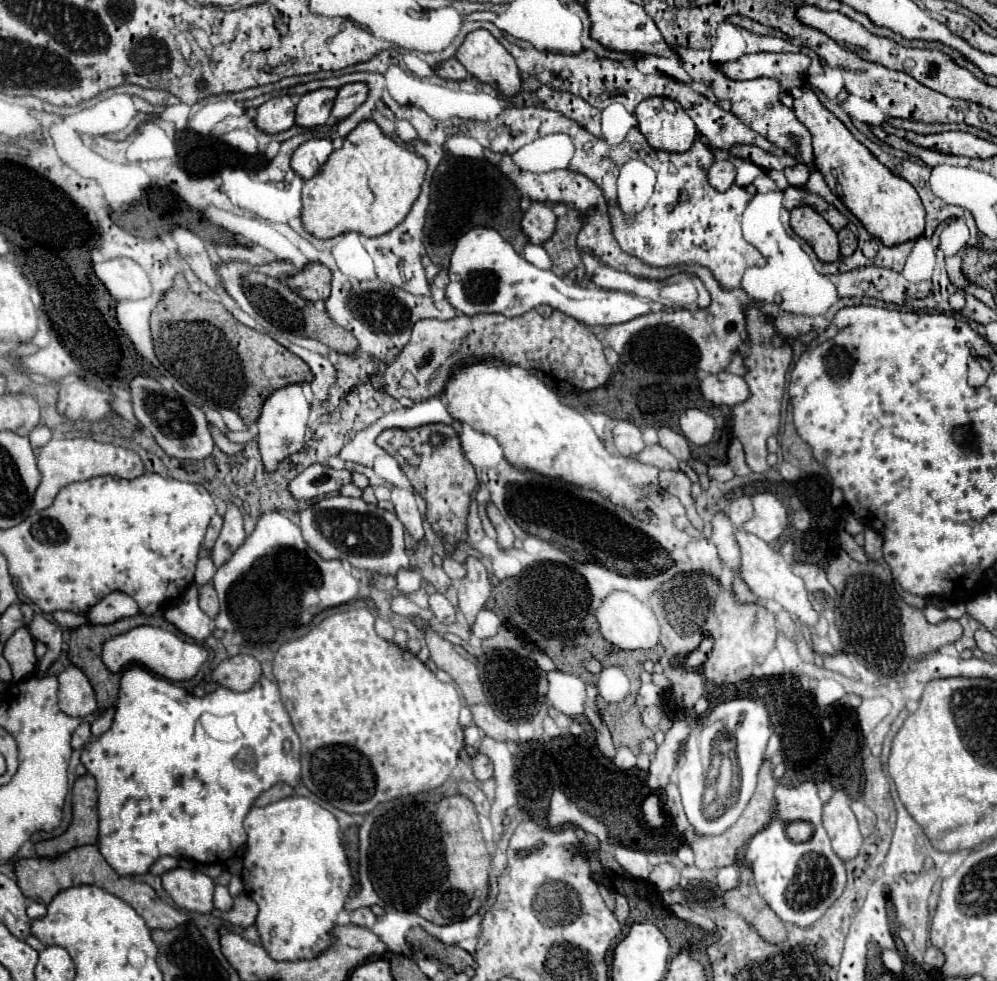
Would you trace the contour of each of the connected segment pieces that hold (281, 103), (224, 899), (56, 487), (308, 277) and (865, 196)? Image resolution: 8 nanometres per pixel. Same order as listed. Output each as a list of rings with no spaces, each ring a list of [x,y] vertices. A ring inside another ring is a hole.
[[[273,96],[269,98],[255,116],[255,124],[259,126],[259,130],[267,132],[267,134],[277,134],[277,132],[285,132],[295,124],[295,108],[297,108],[297,100],[299,96]]]
[[[217,886],[217,888],[215,888],[215,898],[213,898],[213,902],[215,902],[215,908],[221,910],[221,912],[227,912],[227,910],[233,908],[233,898],[231,898],[227,886]]]
[[[53,438],[49,444],[45,444],[39,450],[37,456],[37,466],[41,466],[41,484],[35,492],[33,498],[33,508],[35,510],[45,510],[57,496],[61,488],[73,482],[89,480],[95,476],[111,476],[111,478],[137,478],[145,472],[143,460],[139,458],[137,452],[127,450],[123,446],[113,446],[105,442],[97,442],[93,438]]]
[[[311,262],[303,270],[289,276],[287,286],[301,298],[315,302],[325,300],[325,296],[329,296],[329,280],[331,280],[329,268],[319,262]]]
[[[803,86],[801,98],[793,100],[793,112],[801,124],[813,134],[815,164],[823,172],[827,184],[835,190],[835,184],[843,190],[845,206],[863,222],[863,226],[877,236],[885,246],[899,244],[901,240],[915,240],[925,230],[925,208],[917,190],[901,176],[895,176],[885,164],[881,164],[867,146],[863,146],[847,126],[829,112],[817,98],[817,94]],[[837,170],[839,180],[833,176]]]

